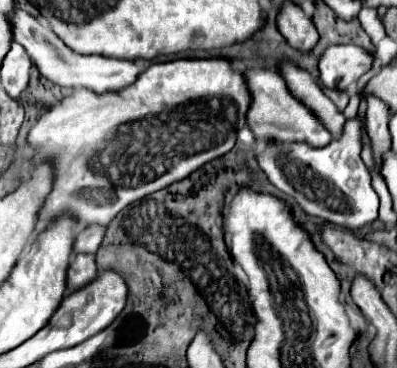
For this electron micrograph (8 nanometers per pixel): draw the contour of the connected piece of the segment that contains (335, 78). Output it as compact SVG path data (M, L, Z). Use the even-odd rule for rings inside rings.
M331 45L321 53L319 79L327 89L351 89L371 69L373 55L357 45Z

